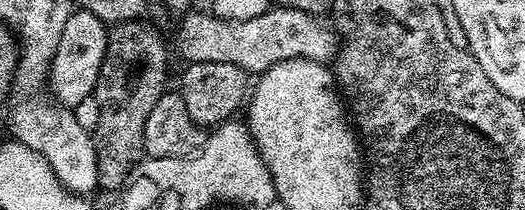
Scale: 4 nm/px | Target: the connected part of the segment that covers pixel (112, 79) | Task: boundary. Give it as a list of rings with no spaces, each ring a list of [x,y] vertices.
[[[143,20],[121,21],[111,26],[108,50],[96,80],[94,96],[100,105],[98,127],[94,130],[99,188],[116,191],[131,178],[132,168],[145,156],[144,128],[154,103],[166,91],[168,53],[164,41],[152,25]]]

